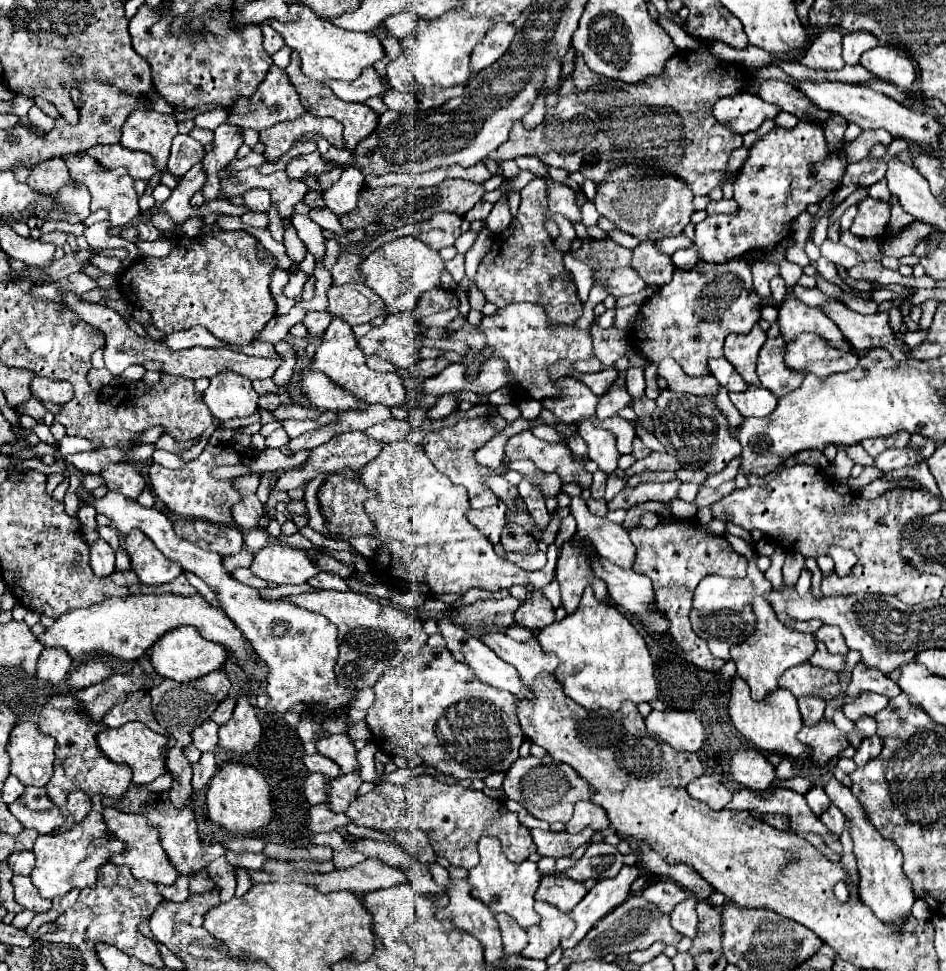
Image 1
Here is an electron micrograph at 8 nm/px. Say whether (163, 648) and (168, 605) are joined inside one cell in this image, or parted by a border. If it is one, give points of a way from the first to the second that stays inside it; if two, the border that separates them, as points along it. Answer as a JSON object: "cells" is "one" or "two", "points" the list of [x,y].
{"cells":"two","points":[[149,651],[150,647],[163,634],[179,626],[189,625],[197,628],[203,638],[224,646],[229,651],[229,654]]}

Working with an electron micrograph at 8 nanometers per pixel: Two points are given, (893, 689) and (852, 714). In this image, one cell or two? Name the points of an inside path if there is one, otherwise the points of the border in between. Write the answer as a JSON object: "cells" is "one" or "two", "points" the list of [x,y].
{"cells":"two","points":[[846,703],[854,701],[860,693],[865,692],[880,694],[889,699]]}

